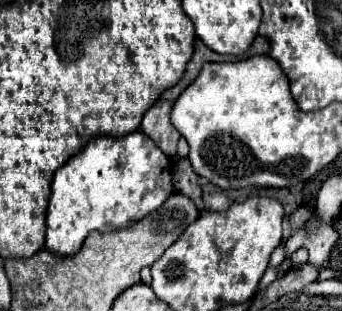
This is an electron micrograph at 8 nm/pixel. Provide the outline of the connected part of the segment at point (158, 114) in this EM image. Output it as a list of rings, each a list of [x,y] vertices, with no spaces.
[[[157,101],[143,117],[141,121],[141,131],[147,133],[147,137],[151,137],[151,141],[155,141],[155,145],[169,157],[175,155],[177,149],[177,141],[179,141],[179,131],[175,127],[171,127],[169,121],[169,113],[171,113],[171,103],[167,101]]]

